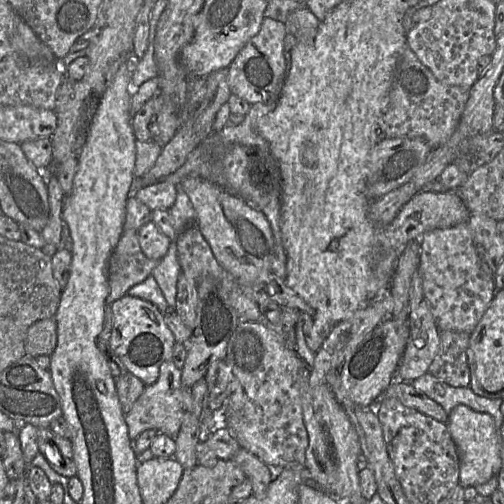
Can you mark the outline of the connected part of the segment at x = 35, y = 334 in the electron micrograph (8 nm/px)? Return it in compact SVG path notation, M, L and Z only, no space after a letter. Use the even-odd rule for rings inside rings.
M54 317L34 322L27 330L24 340L26 354L36 357L51 355L57 345L57 323Z

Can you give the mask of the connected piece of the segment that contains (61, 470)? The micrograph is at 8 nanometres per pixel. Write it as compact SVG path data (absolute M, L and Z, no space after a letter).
M38 428L39 452L58 474L71 478L77 475L73 445L69 439L55 434L50 428Z

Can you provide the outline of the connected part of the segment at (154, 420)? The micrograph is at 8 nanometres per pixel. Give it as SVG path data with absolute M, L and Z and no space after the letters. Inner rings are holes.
M172 359L164 361L159 370L155 383L146 385L140 397L135 401L130 411L125 415L128 435L132 442L144 430L154 429L175 437L178 433L185 414L190 411L192 395L190 389L181 384L181 370L175 366Z

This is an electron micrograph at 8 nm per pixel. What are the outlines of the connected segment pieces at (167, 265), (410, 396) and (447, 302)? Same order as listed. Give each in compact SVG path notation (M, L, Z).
M175 241L171 242L166 255L160 260L159 264L151 273L151 276L156 280L170 309L172 309L176 303L177 282L180 272Z
M393 381L381 397L395 397L407 407L416 409L439 422L448 423L448 415L443 407L424 393L414 389L411 383Z
M469 223L425 232L420 238L419 273L438 329L472 333L496 288L494 278L481 267Z

